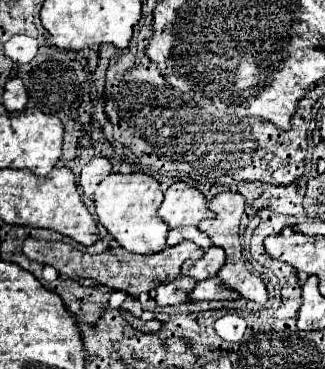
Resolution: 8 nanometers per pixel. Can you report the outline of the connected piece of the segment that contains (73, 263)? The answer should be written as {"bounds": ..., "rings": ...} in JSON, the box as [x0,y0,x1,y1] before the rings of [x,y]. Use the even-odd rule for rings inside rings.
{"bounds":[23,238,203,296],"rings":[[[27,238],[23,244],[23,254],[29,260],[41,262],[41,264],[49,264],[53,266],[61,276],[69,276],[69,278],[91,278],[97,284],[109,286],[111,290],[121,290],[129,296],[139,296],[143,292],[151,292],[153,288],[157,288],[159,284],[167,284],[173,282],[179,274],[181,274],[181,264],[191,258],[191,260],[199,260],[203,258],[203,250],[185,240],[177,246],[165,248],[159,254],[151,254],[151,256],[141,256],[141,254],[131,254],[125,248],[109,248],[103,254],[87,254],[81,252],[77,248],[73,248],[71,244],[65,242],[47,242],[47,240],[33,240]]]}

